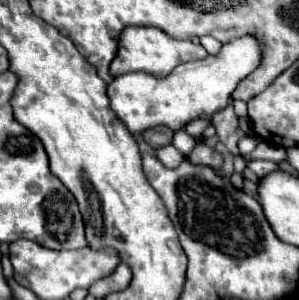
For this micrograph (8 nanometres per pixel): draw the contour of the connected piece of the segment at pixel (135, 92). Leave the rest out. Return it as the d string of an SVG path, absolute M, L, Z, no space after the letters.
M243 36L223 44L217 56L179 64L177 70L165 78L155 78L145 72L129 72L117 76L107 86L107 96L111 100L111 110L123 120L131 134L155 126L169 126L171 130L179 130L183 124L199 118L201 114L215 114L217 110L225 108L237 82L251 74L259 62L259 42L253 36Z

